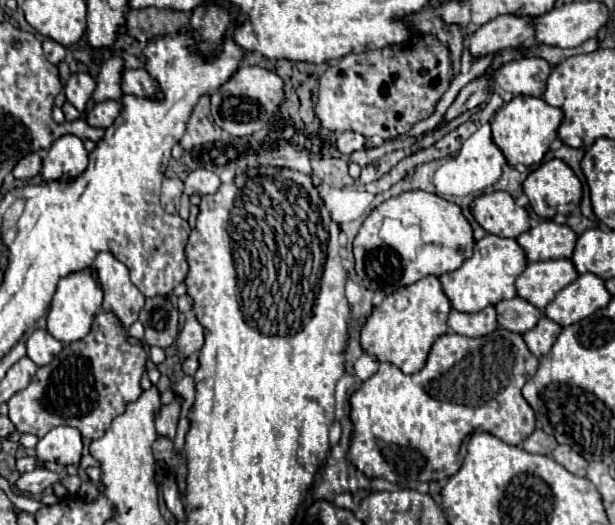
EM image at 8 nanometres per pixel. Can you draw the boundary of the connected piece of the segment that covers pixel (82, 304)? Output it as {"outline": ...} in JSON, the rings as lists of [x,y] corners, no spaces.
{"outline":[[[83,270],[83,272],[61,278],[57,292],[53,296],[53,302],[51,302],[49,314],[47,314],[47,332],[61,344],[71,344],[75,340],[85,338],[91,330],[93,318],[101,310],[101,302],[103,302],[101,288],[97,286],[97,282],[93,282],[91,270]]]}

